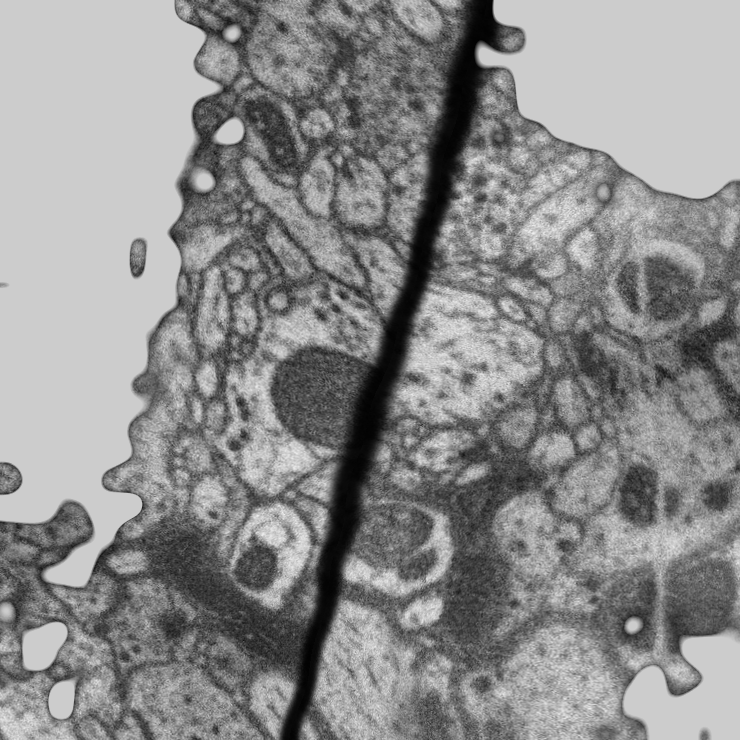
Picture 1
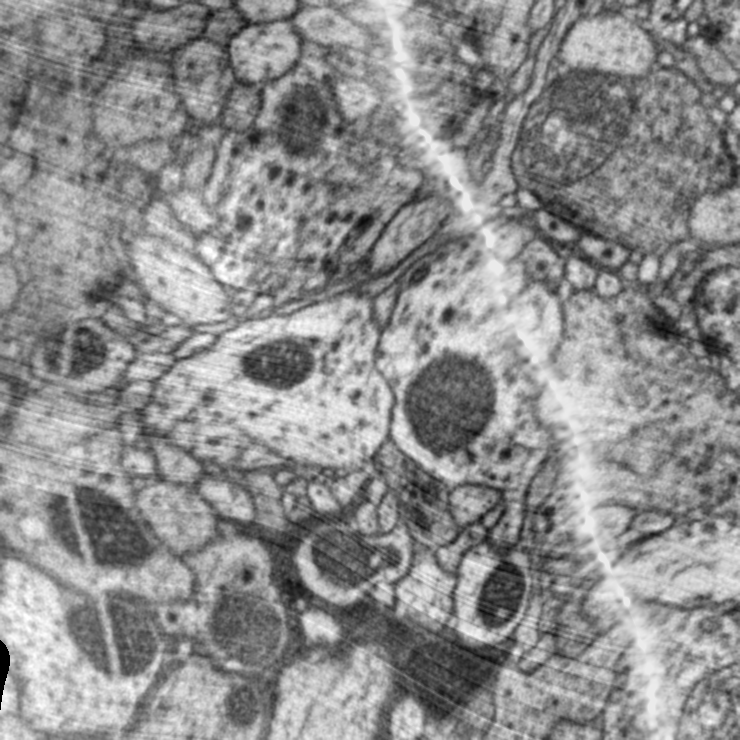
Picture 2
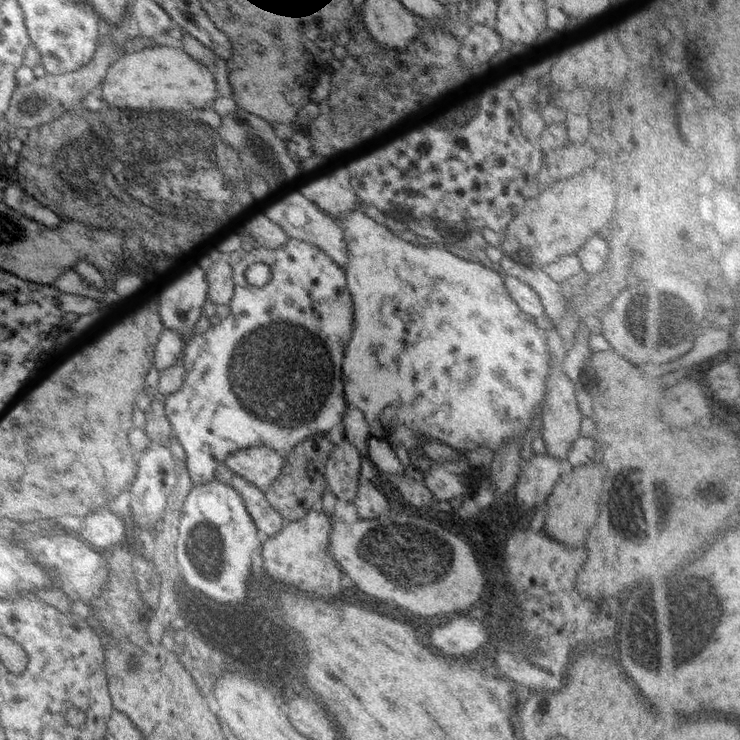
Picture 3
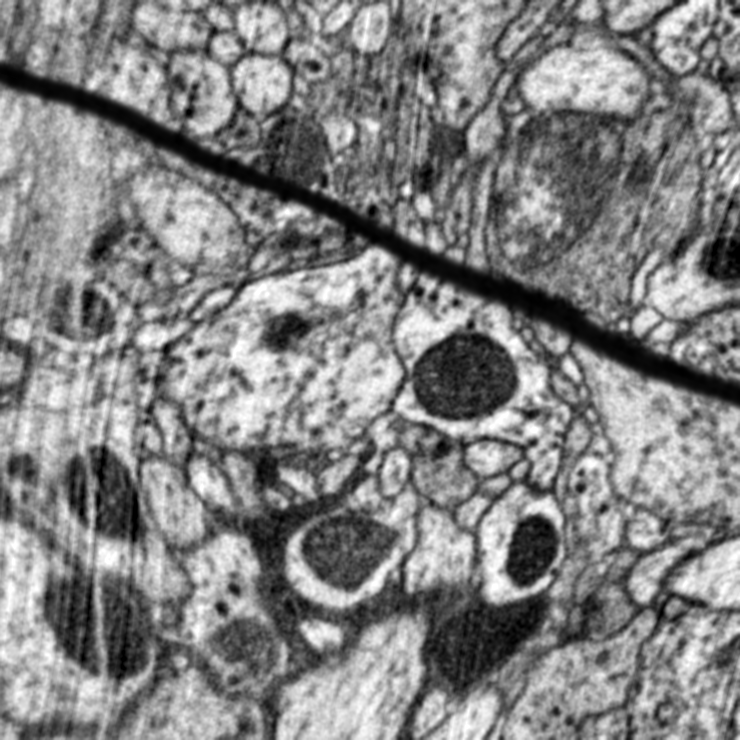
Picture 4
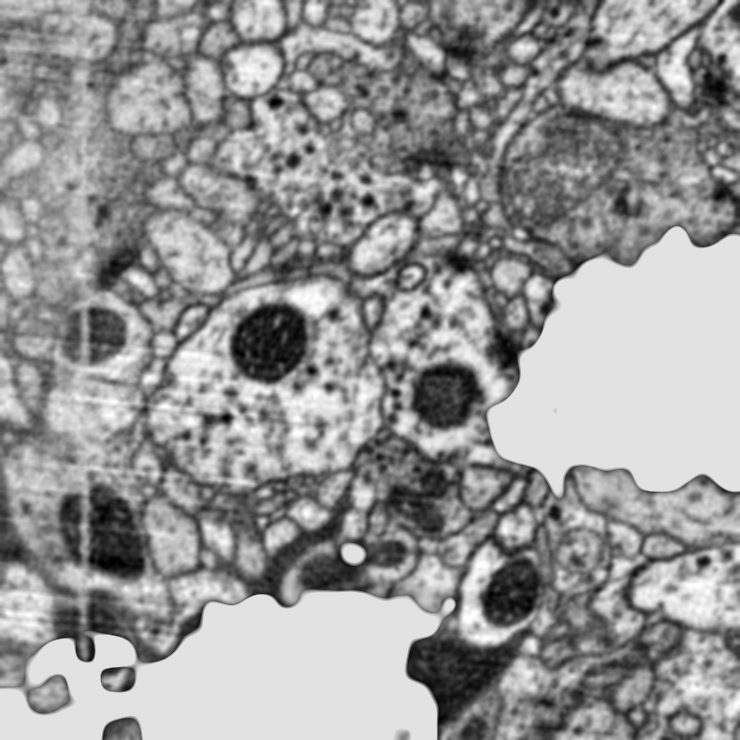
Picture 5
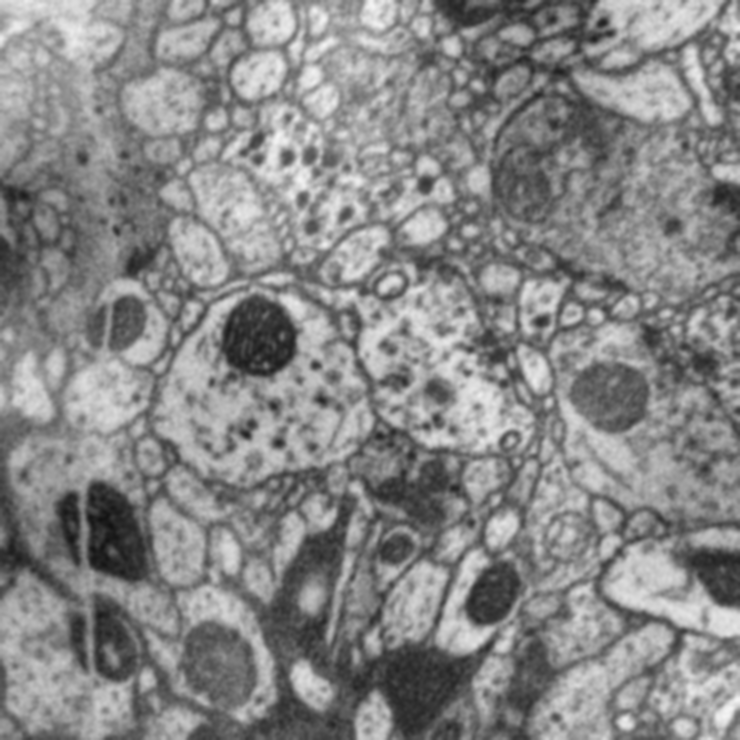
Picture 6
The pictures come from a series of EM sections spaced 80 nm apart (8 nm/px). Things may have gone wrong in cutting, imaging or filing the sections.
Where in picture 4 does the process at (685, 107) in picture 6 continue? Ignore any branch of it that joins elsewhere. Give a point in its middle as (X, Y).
(602, 79)

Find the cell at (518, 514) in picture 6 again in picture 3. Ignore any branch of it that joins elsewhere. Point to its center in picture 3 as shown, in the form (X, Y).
(274, 373)

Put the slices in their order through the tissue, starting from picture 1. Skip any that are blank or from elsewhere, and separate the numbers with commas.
1, 3, 4, 2, 5, 6

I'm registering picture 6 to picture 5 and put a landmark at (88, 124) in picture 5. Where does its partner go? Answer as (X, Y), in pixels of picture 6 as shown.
(96, 119)

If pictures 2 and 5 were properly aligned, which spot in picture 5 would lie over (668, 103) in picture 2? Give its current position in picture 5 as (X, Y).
(671, 146)

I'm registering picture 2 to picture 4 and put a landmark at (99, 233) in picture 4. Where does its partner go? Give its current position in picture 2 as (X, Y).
(93, 279)

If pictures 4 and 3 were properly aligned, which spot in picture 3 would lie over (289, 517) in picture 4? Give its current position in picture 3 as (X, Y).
(458, 526)

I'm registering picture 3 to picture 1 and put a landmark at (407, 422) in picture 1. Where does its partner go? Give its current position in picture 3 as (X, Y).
(420, 430)

